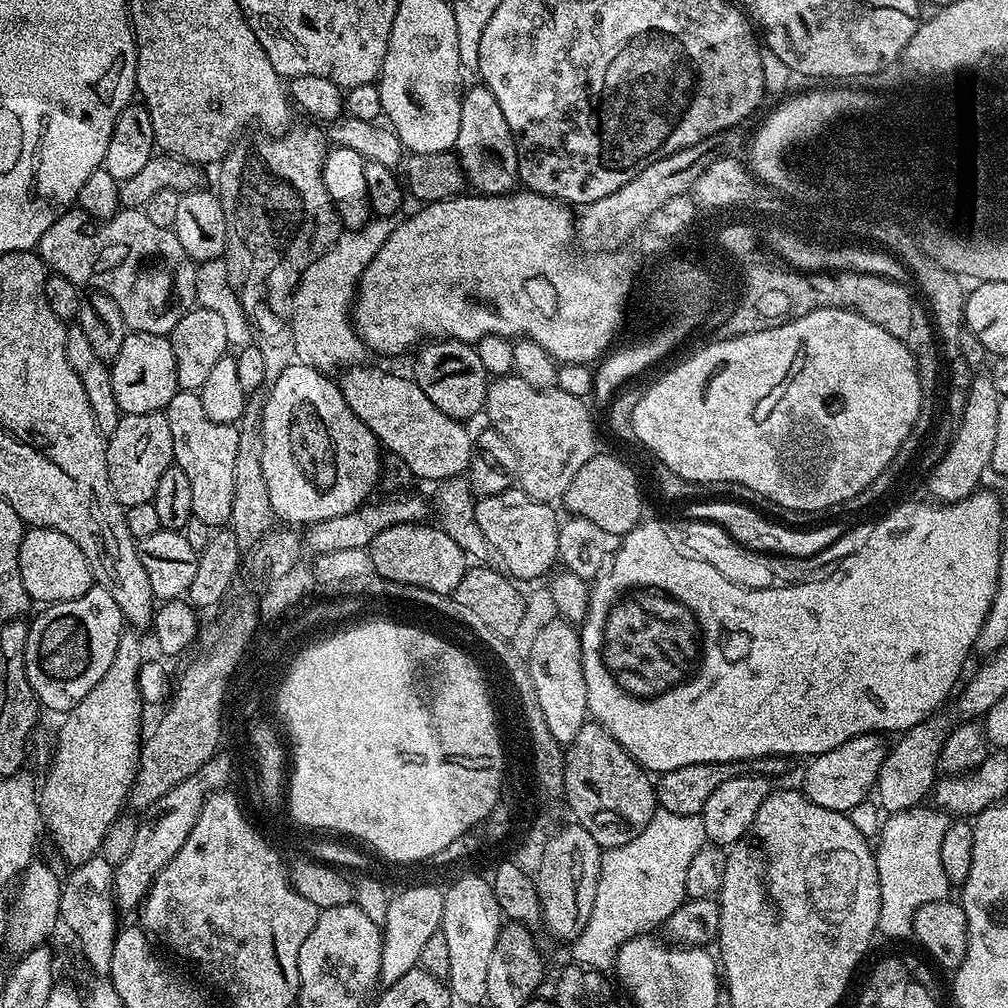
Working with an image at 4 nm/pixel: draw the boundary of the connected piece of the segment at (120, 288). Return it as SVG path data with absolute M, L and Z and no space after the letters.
M124 208L109 220L95 220L79 210L66 211L52 223L46 234L42 234L38 255L55 275L70 278L70 282L81 289L105 292L114 298L114 302L118 302L118 310L122 310L122 318L134 332L168 336L172 327L184 316L184 300L192 302L196 298L197 261L182 250L182 242L178 242L171 228L154 226L154 222L150 222L150 218L146 218L139 208Z

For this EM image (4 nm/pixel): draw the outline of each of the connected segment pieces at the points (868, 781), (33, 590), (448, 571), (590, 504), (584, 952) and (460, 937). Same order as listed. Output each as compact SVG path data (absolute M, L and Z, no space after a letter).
M880 734L855 736L834 750L819 753L813 759L816 761L804 772L804 796L826 810L848 814L865 800L877 783L879 768L890 749L888 744L884 745L884 740L885 737Z
M29 527L25 531L20 551L20 569L29 601L41 600L44 606L66 602L70 598L82 598L82 594L94 586L92 568L80 547L66 534L52 528Z
M428 522L414 524L395 524L378 538L374 538L370 545L372 554L372 571L386 579L409 583L410 586L425 587L437 594L455 593L458 582L470 567L469 557L439 526L428 525Z
M603 454L592 456L590 462L586 462L586 466L582 466L578 474L574 474L574 482L570 482L566 494L562 497L562 504L568 507L567 511L571 515L590 518L594 526L602 526L602 530L610 530L610 534L621 538L627 537L627 532L631 533L636 525L641 523L640 511L644 508L644 500L640 497L640 480L636 477L635 470L626 461Z
M657 810L638 838L626 842L626 846L607 849L600 857L600 877L590 922L586 922L586 930L571 945L575 963L585 968L611 969L626 941L647 933L655 924L667 922L686 900L686 869L705 843L700 816Z
M460 876L444 892L444 909L442 910L441 929L446 936L450 949L450 972L446 983L455 999L464 1004L484 1004L486 994L486 973L490 967L490 954L494 954L494 942L498 942L498 934L502 927L500 903L494 894L491 883L480 876Z

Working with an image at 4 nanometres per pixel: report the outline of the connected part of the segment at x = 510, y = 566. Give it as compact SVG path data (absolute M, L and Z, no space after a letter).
M519 486L507 488L504 492L480 496L476 502L476 517L478 526L482 526L482 534L486 534L486 542L490 542L492 552L502 558L507 573L517 581L536 580L539 576L547 577L553 571L552 563L557 563L560 551L558 550L558 530L560 520L551 503L530 498Z

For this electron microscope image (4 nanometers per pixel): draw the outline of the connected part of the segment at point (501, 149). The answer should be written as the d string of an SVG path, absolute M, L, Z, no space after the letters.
M476 82L472 89L465 91L460 98L458 118L458 138L455 154L464 171L465 181L472 184L477 193L485 196L507 196L517 187L520 171L516 157L516 143L506 126L506 114L490 89Z

